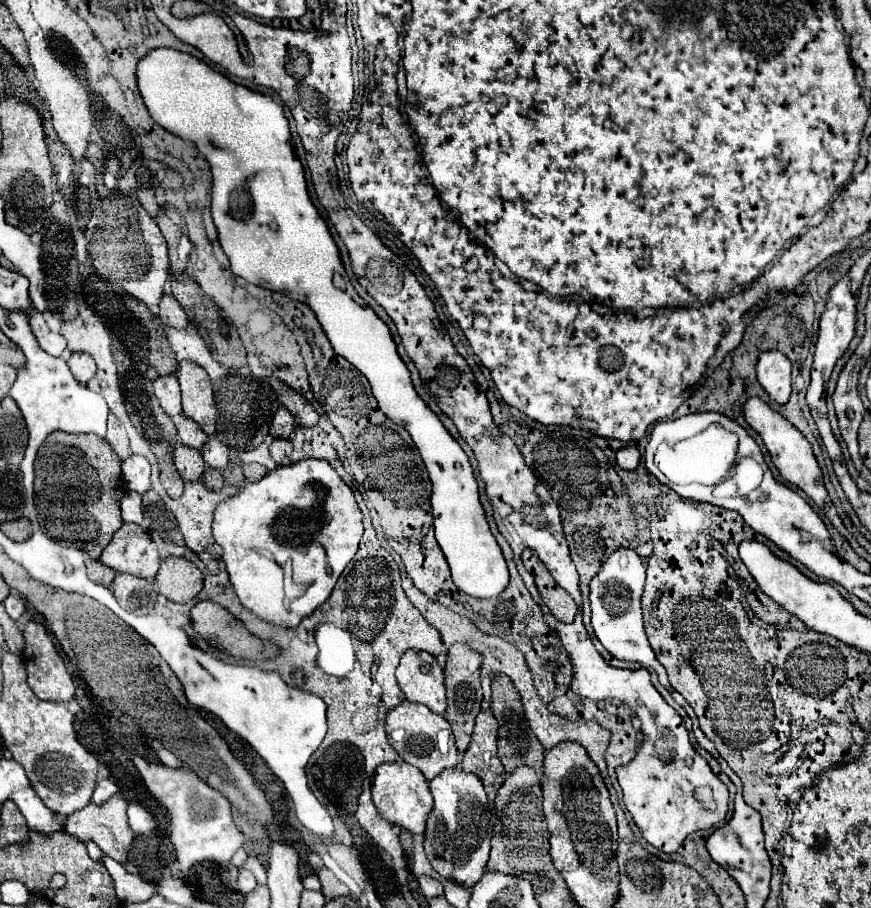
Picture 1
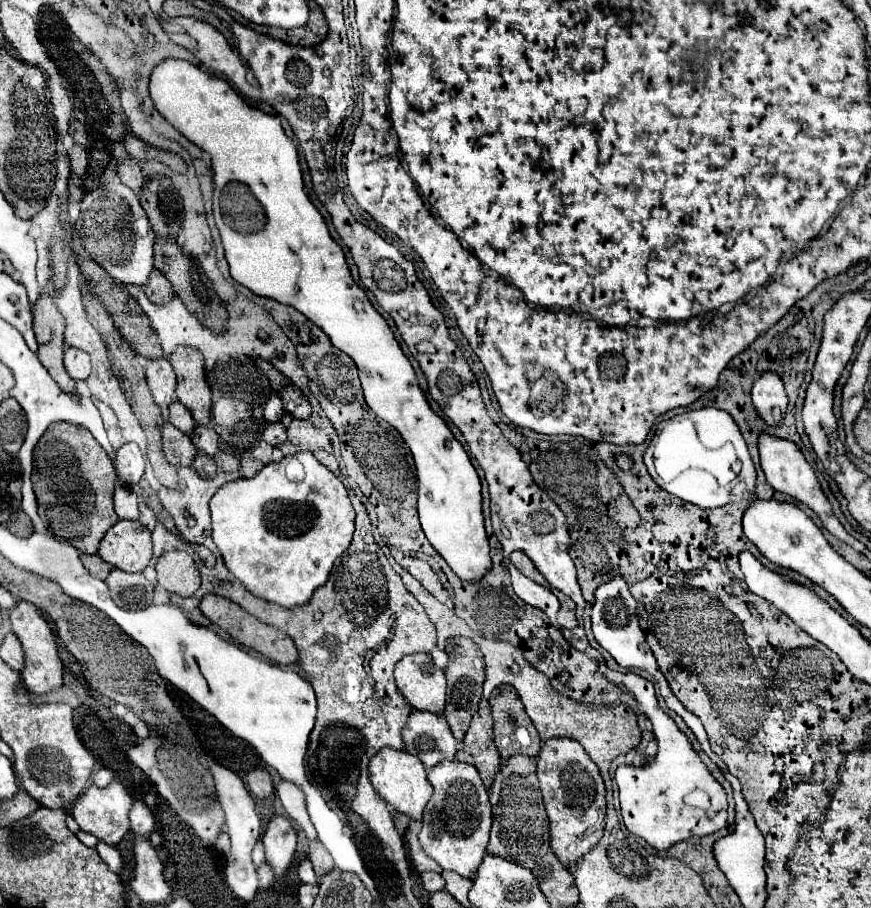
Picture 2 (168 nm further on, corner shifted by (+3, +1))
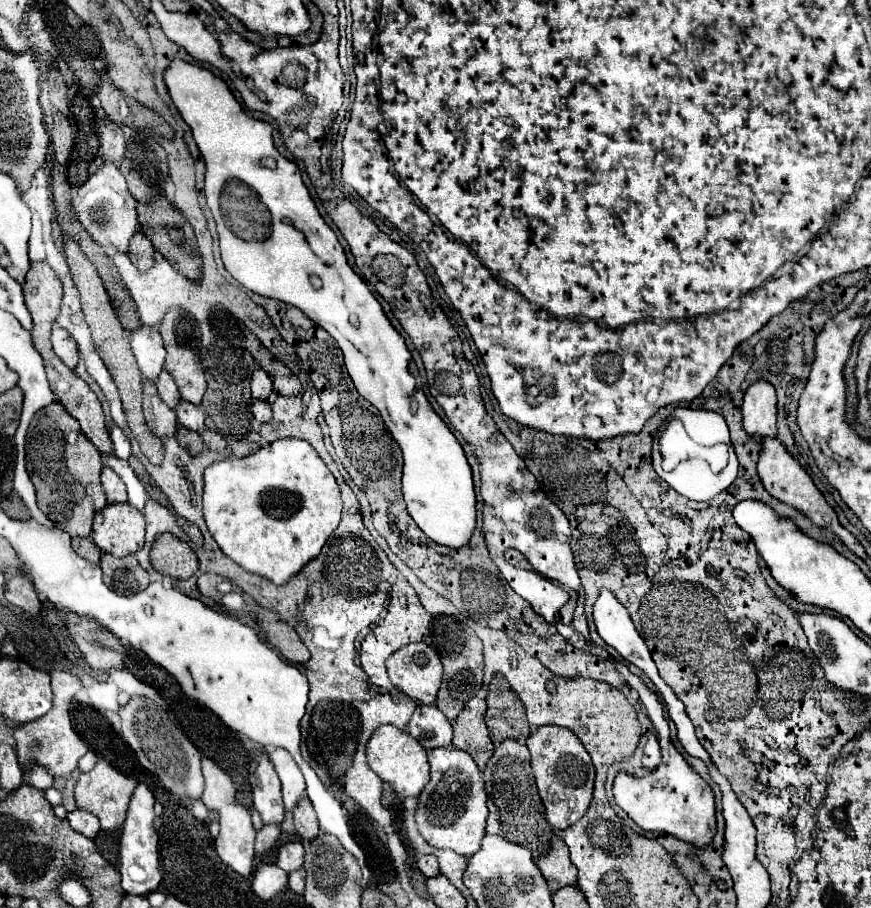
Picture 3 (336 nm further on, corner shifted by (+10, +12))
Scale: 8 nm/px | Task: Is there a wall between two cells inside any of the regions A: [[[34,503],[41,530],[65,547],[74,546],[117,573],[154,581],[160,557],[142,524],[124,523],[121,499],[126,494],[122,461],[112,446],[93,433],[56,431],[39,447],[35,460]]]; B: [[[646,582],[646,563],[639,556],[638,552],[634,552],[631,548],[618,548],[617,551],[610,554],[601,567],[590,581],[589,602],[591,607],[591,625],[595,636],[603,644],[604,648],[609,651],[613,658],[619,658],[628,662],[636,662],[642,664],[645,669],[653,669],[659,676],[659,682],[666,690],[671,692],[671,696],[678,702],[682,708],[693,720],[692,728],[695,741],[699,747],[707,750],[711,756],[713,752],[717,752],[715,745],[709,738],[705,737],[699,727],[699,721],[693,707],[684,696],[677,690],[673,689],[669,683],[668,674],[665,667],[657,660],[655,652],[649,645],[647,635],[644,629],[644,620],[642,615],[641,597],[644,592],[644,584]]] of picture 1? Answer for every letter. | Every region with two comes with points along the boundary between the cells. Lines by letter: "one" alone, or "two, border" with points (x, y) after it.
A: two, border (124, 523), (102, 548), (99, 557)
B: one

